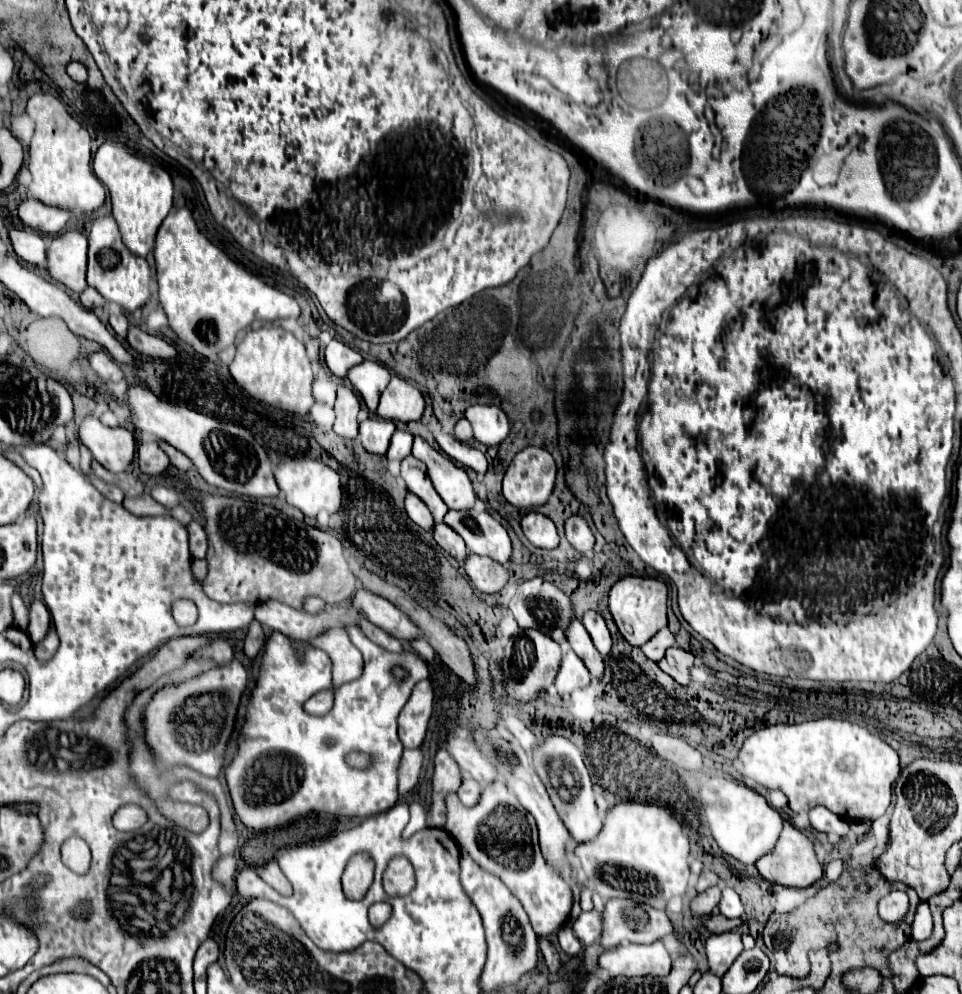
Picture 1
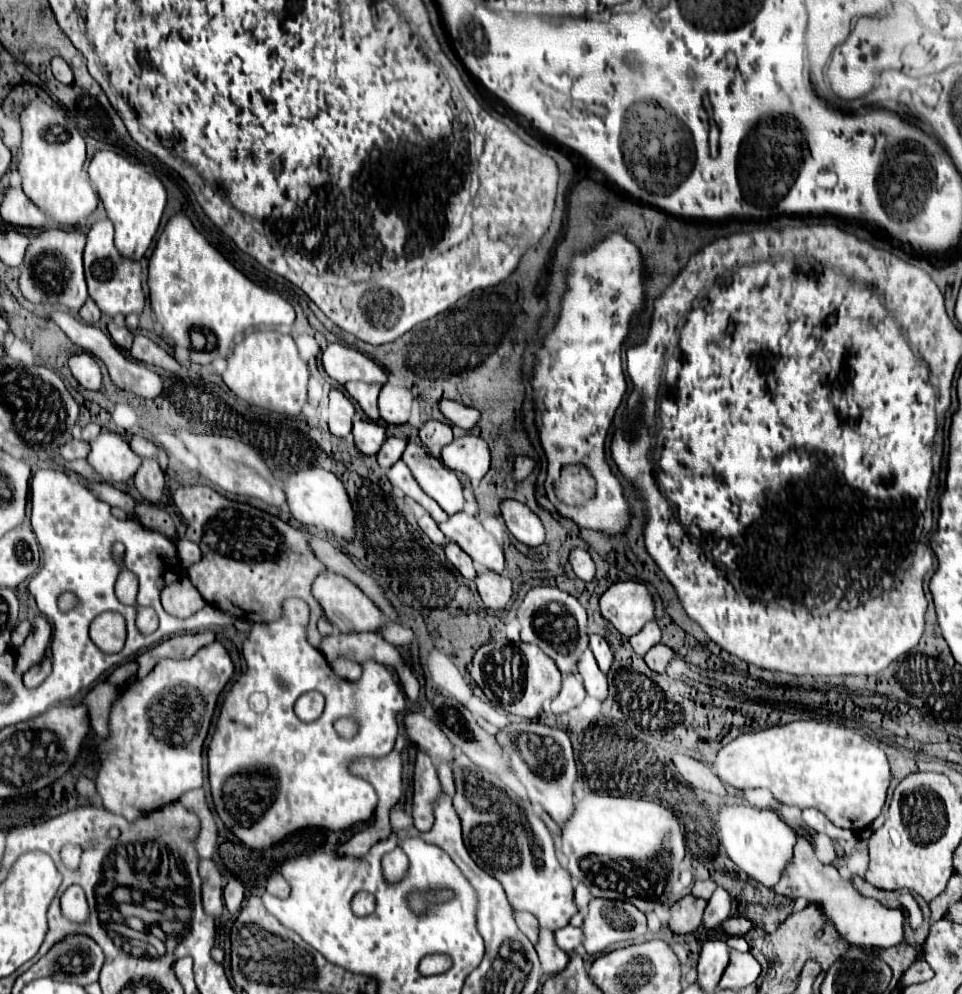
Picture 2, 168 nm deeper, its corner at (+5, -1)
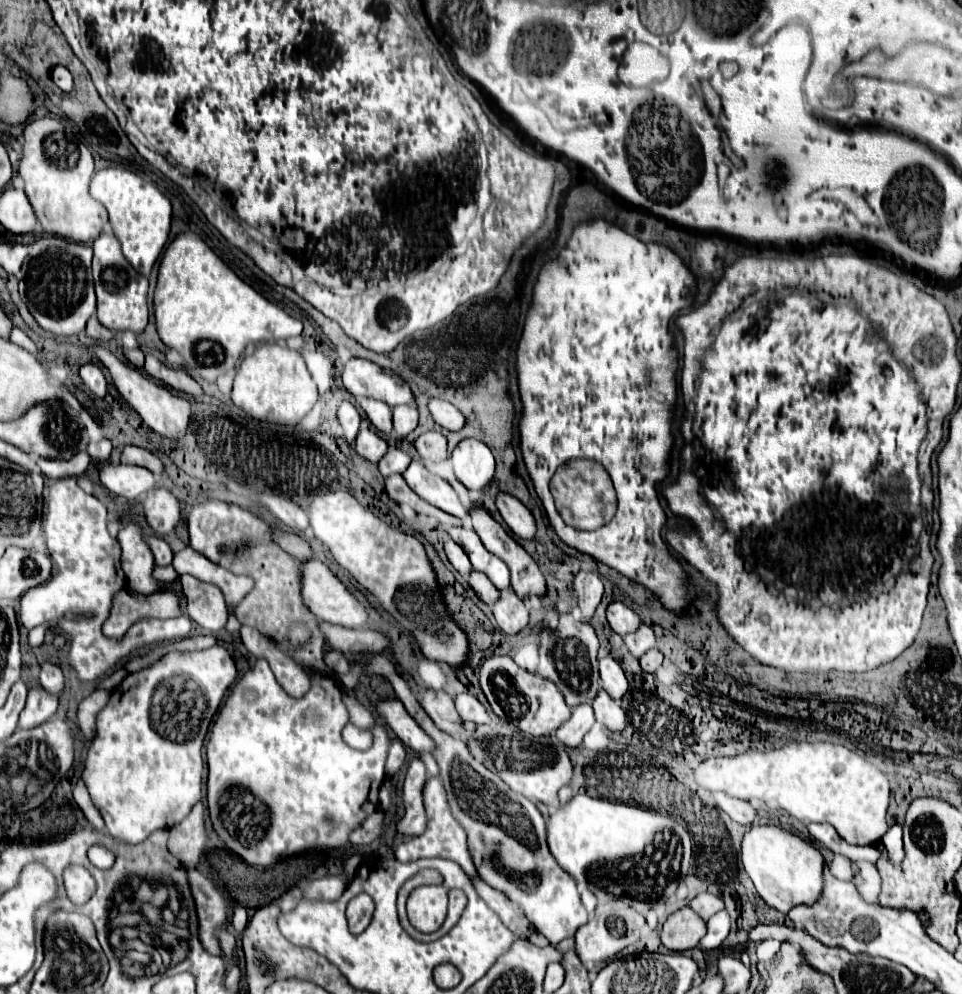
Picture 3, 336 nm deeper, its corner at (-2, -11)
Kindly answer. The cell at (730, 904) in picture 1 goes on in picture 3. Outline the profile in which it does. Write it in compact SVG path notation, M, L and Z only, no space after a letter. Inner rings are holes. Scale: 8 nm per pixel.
M726 909L712 915L706 925L708 925L708 933L700 941L700 949L716 949L716 947L720 947L724 943L724 939L728 937L728 933L730 933L730 917L728 917Z

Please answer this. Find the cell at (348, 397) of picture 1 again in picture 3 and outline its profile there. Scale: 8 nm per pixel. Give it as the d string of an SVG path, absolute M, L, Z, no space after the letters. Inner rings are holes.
M344 401L338 409L338 421L344 429L344 437L348 443L354 443L356 435L358 435L358 427L360 427L360 413L356 411L356 407L350 401Z

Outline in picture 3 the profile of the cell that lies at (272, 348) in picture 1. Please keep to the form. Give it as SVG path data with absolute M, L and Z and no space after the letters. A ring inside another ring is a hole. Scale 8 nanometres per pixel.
M278 343L258 345L252 355L244 357L244 361L240 363L240 369L236 373L234 389L232 389L234 405L244 409L250 417L254 417L258 421L270 421L270 423L278 423L278 425L298 425L300 419L314 407L316 397L318 397L316 383L310 377L302 355L298 351L294 351L294 349L288 349L288 347L278 345Z

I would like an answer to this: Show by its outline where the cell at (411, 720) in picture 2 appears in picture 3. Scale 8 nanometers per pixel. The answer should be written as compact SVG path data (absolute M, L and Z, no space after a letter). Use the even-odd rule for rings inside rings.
M398 699L380 701L376 709L380 717L386 721L386 725L406 747L410 747L416 753L432 753L436 749L436 743L432 741L432 737L408 715L408 711Z

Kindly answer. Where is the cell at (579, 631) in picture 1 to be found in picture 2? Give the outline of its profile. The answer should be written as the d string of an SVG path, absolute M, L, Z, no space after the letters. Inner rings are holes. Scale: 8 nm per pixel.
M591 653L587 657L581 657L577 667L583 677L583 687L587 695L599 701L605 701L607 699L607 675L601 673L601 669L595 665L595 657Z

